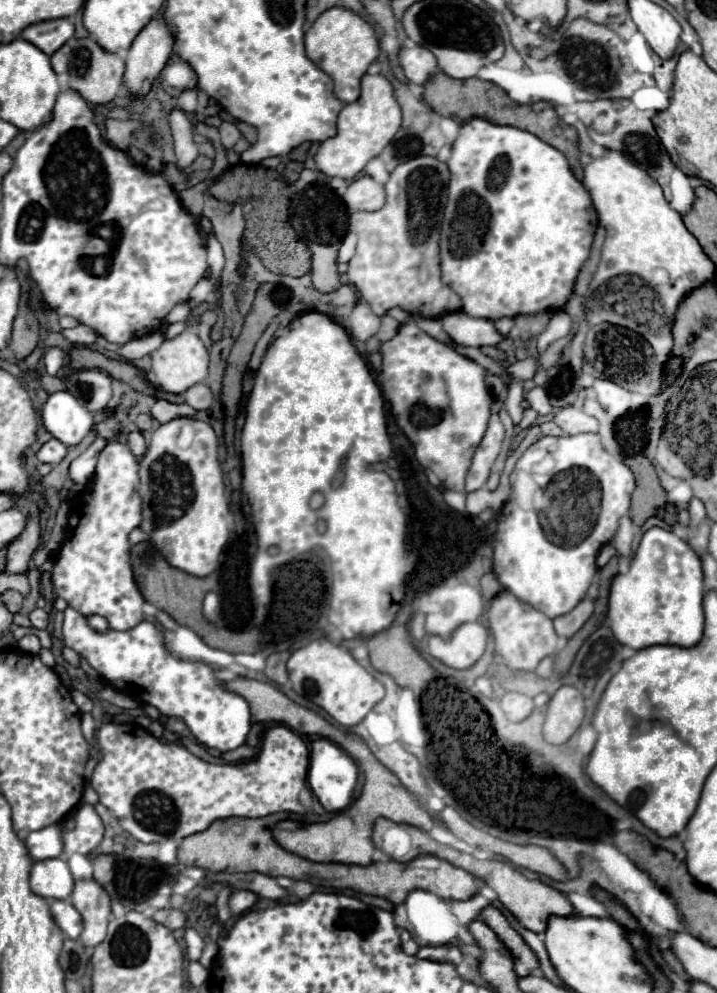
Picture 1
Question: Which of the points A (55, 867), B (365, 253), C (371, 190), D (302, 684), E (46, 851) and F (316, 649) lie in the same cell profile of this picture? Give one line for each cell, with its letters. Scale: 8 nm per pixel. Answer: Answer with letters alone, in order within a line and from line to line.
A
B
C
D F
E

